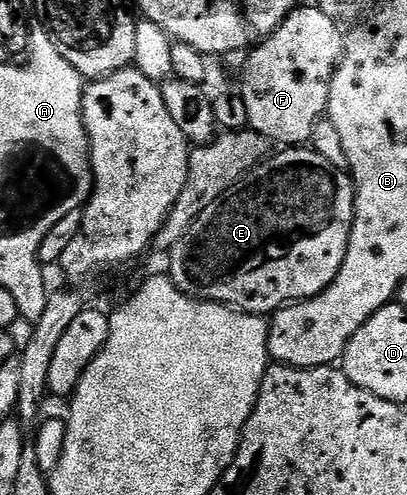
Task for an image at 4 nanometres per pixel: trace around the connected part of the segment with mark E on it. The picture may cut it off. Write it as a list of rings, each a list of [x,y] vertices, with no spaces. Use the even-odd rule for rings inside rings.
[[[281,148],[278,151],[278,154],[276,151],[264,162],[260,162],[258,166],[248,170],[235,185],[227,188],[227,192],[223,192],[219,196],[219,200],[215,200],[215,204],[207,204],[207,208],[203,208],[203,212],[199,212],[199,216],[193,221],[191,228],[187,228],[184,236],[174,244],[172,250],[168,251],[168,277],[172,278],[173,283],[187,296],[198,298],[204,302],[221,302],[225,306],[232,306],[235,310],[243,311],[244,314],[269,316],[280,310],[282,306],[288,306],[323,293],[335,280],[335,276],[347,256],[349,233],[353,227],[353,179],[346,171],[333,167],[312,148]]]

